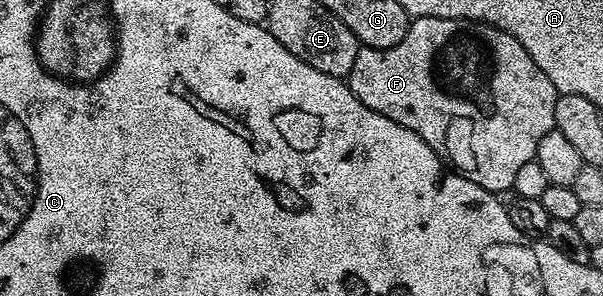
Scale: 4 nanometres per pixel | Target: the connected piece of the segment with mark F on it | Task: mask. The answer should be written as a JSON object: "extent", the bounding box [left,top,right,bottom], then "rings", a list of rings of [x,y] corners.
{"extent":[347,16,558,193],"rings":[[[416,16],[410,22],[407,33],[403,41],[399,41],[399,45],[391,45],[391,49],[358,46],[355,65],[351,65],[351,73],[347,77],[347,82],[355,93],[355,97],[359,97],[359,101],[363,101],[367,109],[375,109],[375,113],[383,113],[383,117],[391,117],[391,121],[403,125],[403,129],[411,129],[411,133],[419,133],[419,137],[423,137],[423,141],[427,141],[427,145],[431,145],[435,154],[447,161],[448,166],[454,172],[464,175],[475,185],[494,193],[508,192],[512,188],[519,168],[527,165],[527,161],[537,158],[539,141],[543,141],[543,137],[547,137],[547,133],[554,130],[555,101],[558,96],[555,85],[551,85],[547,73],[543,73],[543,69],[539,69],[539,65],[531,61],[531,53],[527,53],[527,49],[523,49],[523,45],[519,45],[519,41],[511,37],[511,33],[493,27],[489,23],[478,23],[471,19]]]}

